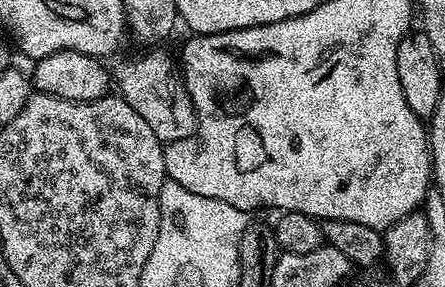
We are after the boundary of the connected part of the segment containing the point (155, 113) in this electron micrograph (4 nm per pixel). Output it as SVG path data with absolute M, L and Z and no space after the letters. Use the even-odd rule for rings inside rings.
M151 49L148 55L140 57L136 63L123 63L114 68L113 79L119 88L118 94L143 118L157 133L159 142L166 145L173 141L181 141L195 134L197 116L191 94L183 83L180 68L171 59L166 59L159 50Z

